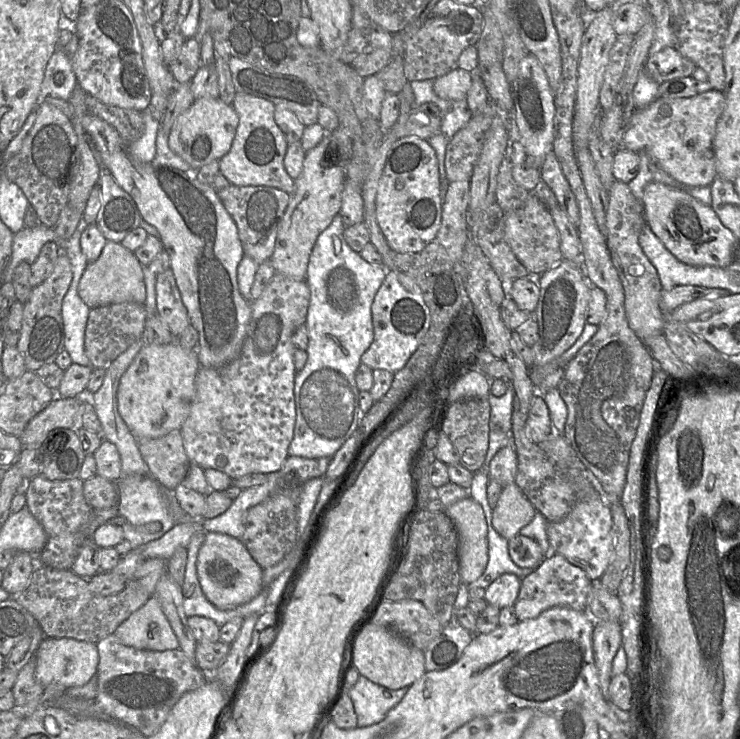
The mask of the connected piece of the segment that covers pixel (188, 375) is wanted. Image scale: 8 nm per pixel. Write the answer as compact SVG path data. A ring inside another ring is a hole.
M177 340L169 344L144 344L122 375L117 391L118 412L136 439L158 438L180 430L195 397L195 378L200 367L196 350L181 347Z

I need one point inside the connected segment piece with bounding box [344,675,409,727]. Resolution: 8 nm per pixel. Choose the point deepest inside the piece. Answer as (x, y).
(372, 702)

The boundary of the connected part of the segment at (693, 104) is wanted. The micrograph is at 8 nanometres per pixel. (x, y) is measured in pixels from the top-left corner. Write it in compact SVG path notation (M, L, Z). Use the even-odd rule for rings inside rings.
M715 89L690 98L658 97L646 107L633 112L630 124L623 133L622 148L648 153L660 168L684 185L694 187L710 186L717 177L713 140L718 120L724 108L724 92Z

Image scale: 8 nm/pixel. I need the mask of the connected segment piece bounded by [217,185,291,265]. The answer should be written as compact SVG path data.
M229 185L217 191L222 204L237 226L244 255L252 258L258 265L270 261L276 243L278 227L290 203L291 195L267 186Z

